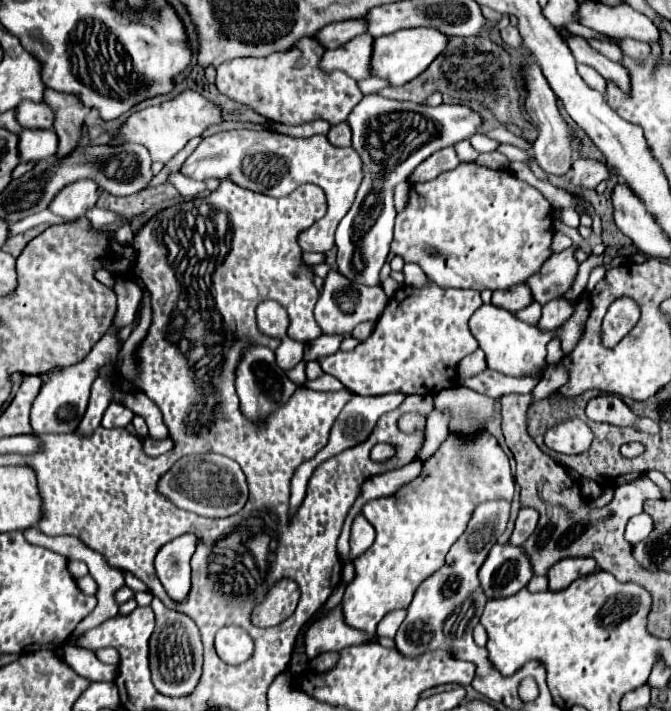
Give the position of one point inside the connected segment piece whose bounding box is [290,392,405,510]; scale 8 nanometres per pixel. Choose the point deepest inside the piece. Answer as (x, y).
(357, 420)

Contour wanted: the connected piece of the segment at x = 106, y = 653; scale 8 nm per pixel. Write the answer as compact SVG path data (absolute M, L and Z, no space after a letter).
M100 648L94 652L98 656L98 660L102 660L104 664L112 664L116 666L119 663L119 654L118 651L114 648Z

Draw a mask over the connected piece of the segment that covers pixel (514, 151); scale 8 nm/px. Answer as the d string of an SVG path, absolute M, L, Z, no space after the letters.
M500 144L500 146L498 146L498 152L506 154L512 162L524 162L524 164L528 164L528 152L524 152L524 150L516 148L516 146L510 146L510 144Z

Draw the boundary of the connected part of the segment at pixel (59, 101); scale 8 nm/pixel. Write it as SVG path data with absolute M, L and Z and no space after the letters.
M50 88L44 94L44 102L50 104L50 108L56 114L54 132L58 134L60 140L56 156L68 156L80 142L82 122L90 112L90 108L86 108L78 98L62 92L52 92Z

